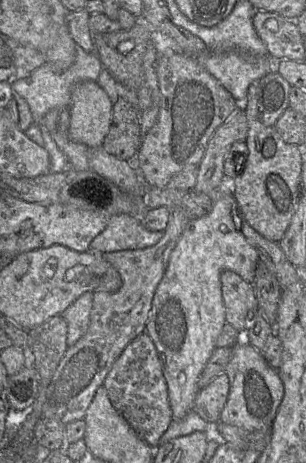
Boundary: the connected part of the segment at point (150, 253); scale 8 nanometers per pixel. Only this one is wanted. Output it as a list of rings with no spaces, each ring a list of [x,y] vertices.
[[[173,209],[163,237],[155,245],[102,254],[103,259],[120,274],[122,285],[115,292],[93,292],[86,333],[67,348],[45,386],[45,402],[41,414],[43,418],[57,419],[64,424],[84,418],[97,389],[103,385],[115,360],[131,341],[145,332],[156,288],[166,271],[170,254],[188,223],[185,210]]]

